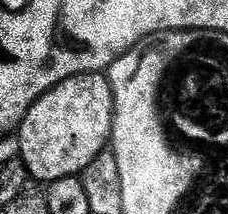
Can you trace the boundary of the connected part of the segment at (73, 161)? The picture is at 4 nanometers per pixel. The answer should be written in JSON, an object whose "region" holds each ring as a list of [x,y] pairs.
{"region":[[[87,72],[59,82],[49,92],[34,100],[21,119],[19,160],[37,180],[48,182],[76,176],[96,156],[106,151],[109,131],[113,128],[115,93],[108,75]]]}

